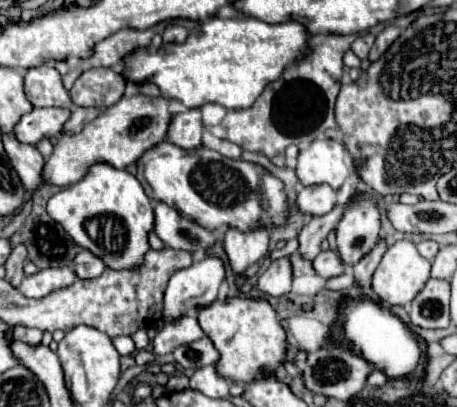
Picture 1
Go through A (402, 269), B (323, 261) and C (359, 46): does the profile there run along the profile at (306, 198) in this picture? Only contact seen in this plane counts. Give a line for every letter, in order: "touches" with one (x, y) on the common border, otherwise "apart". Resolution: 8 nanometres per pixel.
A: apart
B: apart
C: apart

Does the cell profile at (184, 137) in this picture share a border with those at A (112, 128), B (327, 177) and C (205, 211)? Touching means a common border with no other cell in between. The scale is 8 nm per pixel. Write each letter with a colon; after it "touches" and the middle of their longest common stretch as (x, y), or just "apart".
A: touches (168, 130)
B: apart
C: touches (182, 148)

